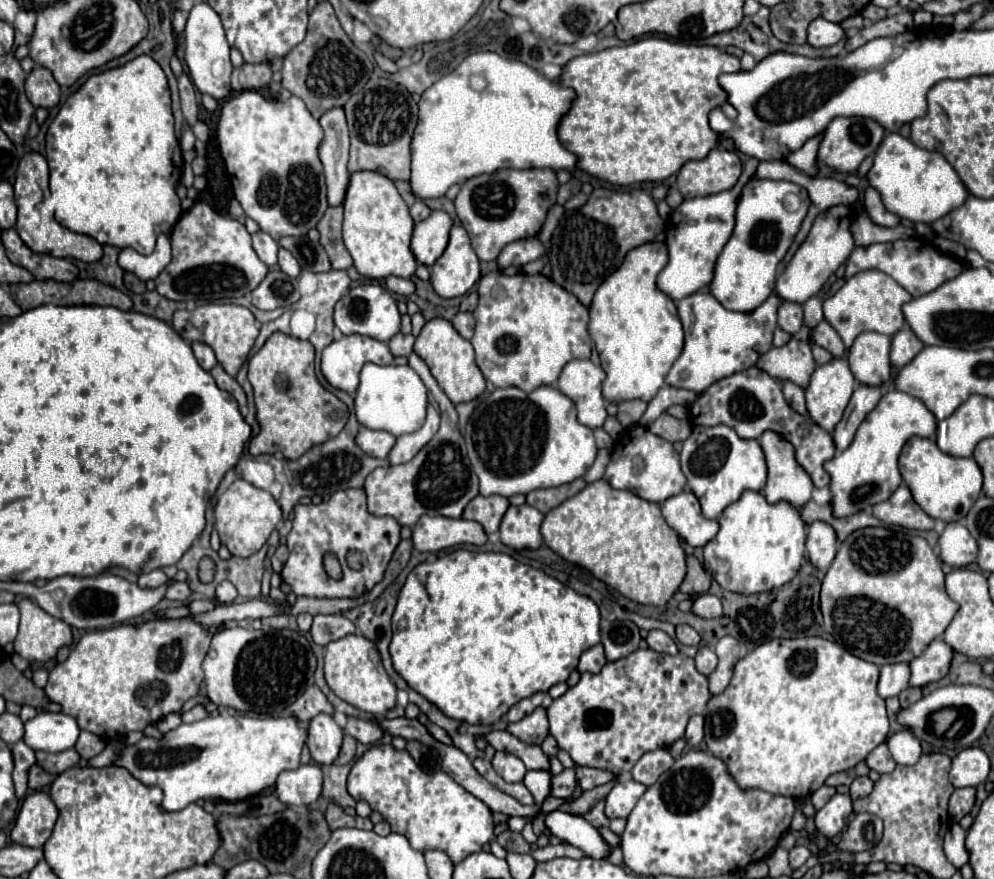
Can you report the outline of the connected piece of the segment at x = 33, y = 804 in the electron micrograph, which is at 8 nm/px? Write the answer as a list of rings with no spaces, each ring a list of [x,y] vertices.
[[[30,791],[18,811],[12,841],[26,847],[42,847],[58,819],[58,807],[46,791]]]

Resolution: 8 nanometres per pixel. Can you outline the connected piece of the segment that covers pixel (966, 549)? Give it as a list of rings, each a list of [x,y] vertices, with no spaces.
[[[958,521],[946,525],[944,533],[938,539],[938,545],[940,545],[940,559],[950,567],[966,567],[976,561],[978,543],[968,533],[968,529]]]

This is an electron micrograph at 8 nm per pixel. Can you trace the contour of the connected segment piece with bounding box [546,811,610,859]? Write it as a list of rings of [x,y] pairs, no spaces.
[[[552,811],[546,819],[546,827],[552,831],[552,835],[582,849],[586,855],[594,859],[602,859],[610,851],[610,845],[602,839],[598,829],[586,823],[580,815]]]

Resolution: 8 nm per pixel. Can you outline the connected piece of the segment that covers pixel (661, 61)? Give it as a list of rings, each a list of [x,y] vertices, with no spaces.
[[[654,35],[645,36],[641,39],[634,40],[632,42],[624,43],[621,46],[610,47],[610,49],[604,49],[604,51],[598,51],[598,53],[588,53],[588,55],[580,55],[576,59],[572,59],[566,67],[564,67],[564,73],[560,75],[560,83],[564,87],[572,87],[578,95],[578,99],[572,103],[572,109],[568,111],[568,115],[560,121],[560,127],[558,127],[558,137],[560,137],[560,143],[572,151],[576,157],[578,157],[578,167],[594,177],[600,177],[604,181],[610,181],[614,185],[632,185],[632,183],[642,183],[642,181],[664,181],[668,179],[670,175],[678,173],[680,167],[686,163],[686,161],[692,161],[692,159],[704,159],[714,147],[718,147],[720,143],[720,133],[714,133],[710,129],[710,123],[708,123],[708,115],[712,109],[716,107],[722,107],[722,111],[726,113],[728,119],[736,119],[736,109],[728,103],[728,93],[720,87],[718,83],[718,77],[722,73],[738,73],[742,71],[742,65],[740,65],[740,59],[718,49],[718,47],[712,47],[712,45],[698,45],[694,43],[684,43],[668,38],[656,37]]]

